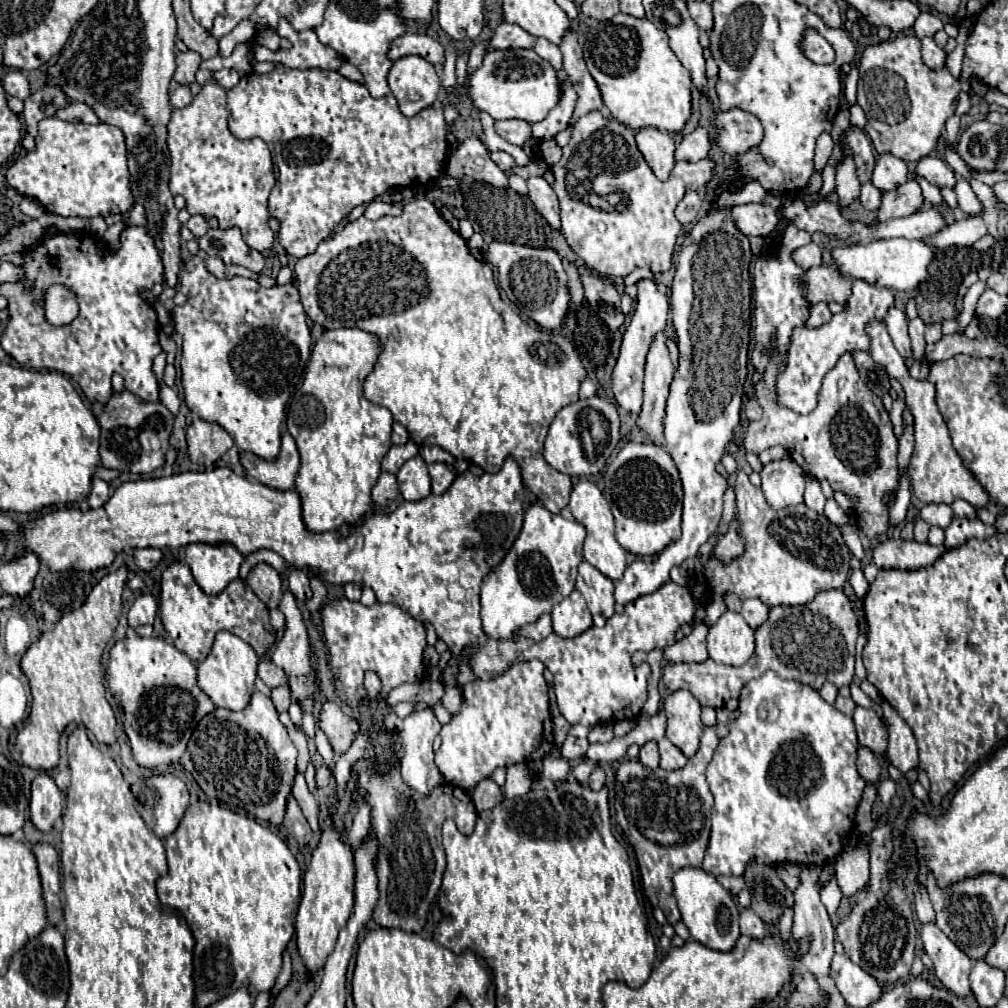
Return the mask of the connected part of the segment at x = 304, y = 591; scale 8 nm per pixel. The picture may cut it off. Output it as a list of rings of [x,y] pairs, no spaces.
[[[291,570],[289,574],[289,590],[295,594],[297,600],[305,602],[311,596],[311,586],[309,586],[309,578],[303,570]]]

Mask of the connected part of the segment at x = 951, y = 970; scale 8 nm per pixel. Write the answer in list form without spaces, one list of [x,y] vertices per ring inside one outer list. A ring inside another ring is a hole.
[[[935,922],[923,924],[919,930],[927,956],[935,964],[935,974],[955,996],[967,996],[971,992],[969,972],[973,962],[935,926]]]

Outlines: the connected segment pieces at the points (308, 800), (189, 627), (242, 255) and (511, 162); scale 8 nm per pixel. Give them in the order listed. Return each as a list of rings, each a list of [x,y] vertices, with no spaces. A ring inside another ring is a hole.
[[[303,774],[303,784],[305,784],[305,788],[307,788],[307,790],[301,790],[301,792],[299,792],[299,790],[295,790],[295,780],[294,780],[294,784],[293,784],[293,788],[292,788],[292,794],[295,797],[295,799],[297,800],[299,806],[301,807],[301,810],[304,814],[304,816],[307,816],[306,819],[309,822],[309,825],[311,826],[311,829],[313,830],[313,832],[318,832],[320,831],[320,825],[319,825],[319,821],[318,821],[318,817],[319,816],[319,807],[318,807],[318,803],[316,802],[314,796],[312,795],[312,793],[309,791],[305,778],[304,778],[304,774]]]
[[[175,562],[163,572],[159,610],[163,628],[171,636],[175,648],[187,654],[193,662],[201,662],[205,656],[209,656],[215,634],[221,630],[245,640],[259,658],[271,650],[277,638],[277,632],[269,624],[267,606],[253,594],[245,580],[237,578],[219,596],[207,596],[193,580],[193,574],[185,562]]]
[[[237,228],[207,230],[207,234],[199,238],[199,250],[223,260],[225,264],[239,264],[253,272],[261,272],[265,266],[265,258],[245,244]]]
[[[491,154],[491,160],[501,168],[501,170],[511,170],[515,168],[515,158],[509,156],[509,154]]]

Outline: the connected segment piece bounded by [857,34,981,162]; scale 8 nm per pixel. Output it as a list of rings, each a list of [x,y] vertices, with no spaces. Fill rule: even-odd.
[[[900,34],[895,40],[889,40],[877,46],[867,46],[861,56],[859,74],[861,78],[859,78],[859,88],[857,88],[857,104],[867,114],[865,134],[871,138],[873,148],[879,154],[891,152],[905,162],[917,162],[925,158],[931,150],[935,150],[941,138],[941,130],[945,128],[945,122],[949,120],[949,116],[955,114],[955,98],[960,92],[965,92],[970,96],[973,106],[981,101],[981,98],[972,92],[969,82],[953,78],[947,66],[941,70],[929,68],[922,60],[920,39],[914,35]],[[865,74],[873,74],[873,92],[871,92],[871,86],[863,78]]]

